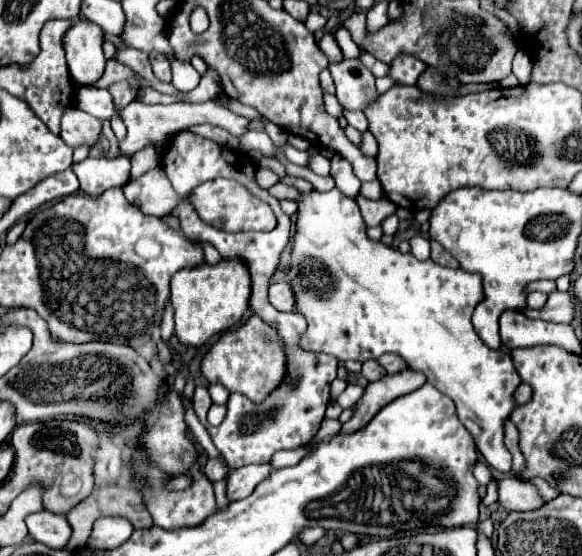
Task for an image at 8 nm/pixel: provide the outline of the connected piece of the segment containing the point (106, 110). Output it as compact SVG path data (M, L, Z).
M81 86L77 90L77 106L85 110L87 114L95 118L111 118L115 112L113 98L107 90L103 88L85 88Z

